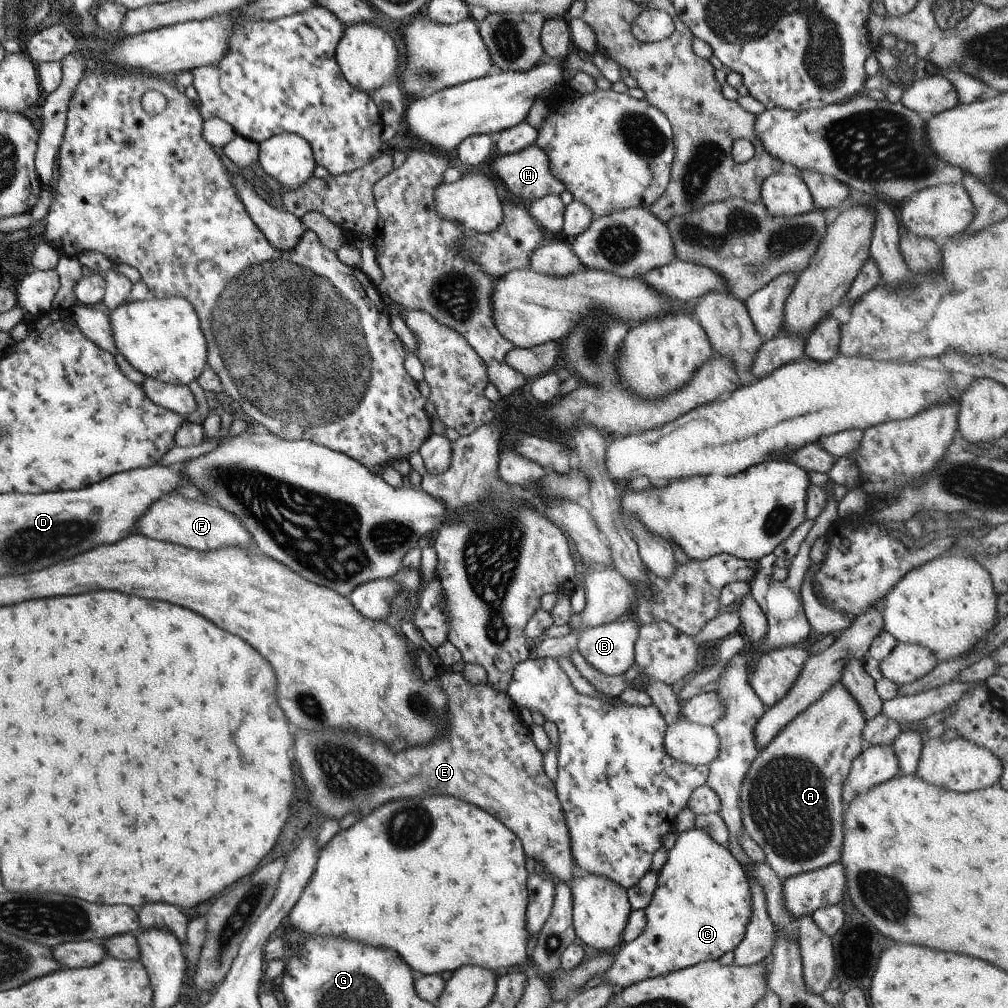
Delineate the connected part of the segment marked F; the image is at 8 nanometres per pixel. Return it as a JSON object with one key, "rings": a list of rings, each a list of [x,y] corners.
{"rings":[[[165,494],[151,508],[147,508],[141,518],[137,518],[135,532],[149,539],[166,541],[197,550],[217,550],[217,548],[245,548],[251,539],[249,532],[239,524],[238,516],[229,514],[219,506],[208,506],[203,502],[183,498],[179,494]]]}

